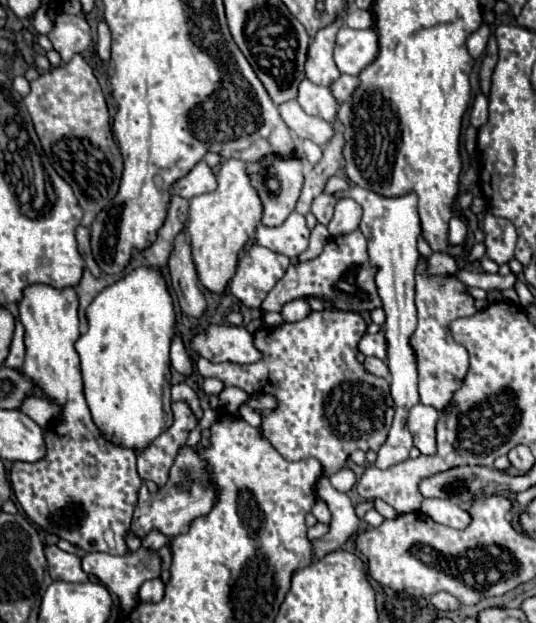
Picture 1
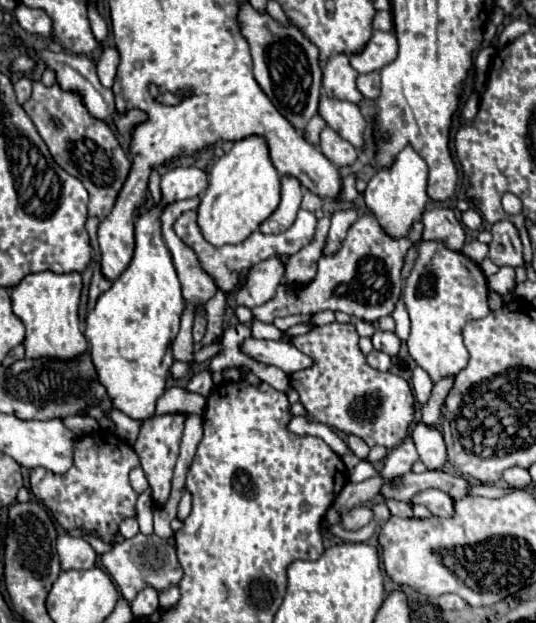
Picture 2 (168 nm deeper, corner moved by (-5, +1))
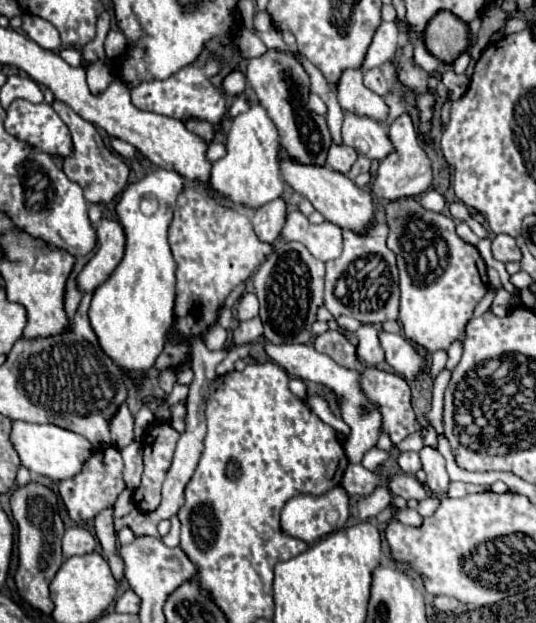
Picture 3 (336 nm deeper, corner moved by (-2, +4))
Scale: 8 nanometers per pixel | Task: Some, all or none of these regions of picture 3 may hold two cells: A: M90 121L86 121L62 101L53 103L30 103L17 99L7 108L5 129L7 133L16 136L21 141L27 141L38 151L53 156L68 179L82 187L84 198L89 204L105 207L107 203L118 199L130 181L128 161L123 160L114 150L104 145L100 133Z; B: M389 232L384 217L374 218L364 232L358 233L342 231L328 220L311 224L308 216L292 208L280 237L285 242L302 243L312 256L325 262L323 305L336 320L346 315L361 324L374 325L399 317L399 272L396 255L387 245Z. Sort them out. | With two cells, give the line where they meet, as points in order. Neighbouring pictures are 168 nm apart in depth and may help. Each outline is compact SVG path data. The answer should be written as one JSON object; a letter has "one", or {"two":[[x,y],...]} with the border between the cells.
{"A":{"two":[[51,104],[53,110],[67,126],[71,138],[71,152],[69,154],[52,155]]},"B":{"two":[[342,231],[342,250],[340,254],[325,262]]}}

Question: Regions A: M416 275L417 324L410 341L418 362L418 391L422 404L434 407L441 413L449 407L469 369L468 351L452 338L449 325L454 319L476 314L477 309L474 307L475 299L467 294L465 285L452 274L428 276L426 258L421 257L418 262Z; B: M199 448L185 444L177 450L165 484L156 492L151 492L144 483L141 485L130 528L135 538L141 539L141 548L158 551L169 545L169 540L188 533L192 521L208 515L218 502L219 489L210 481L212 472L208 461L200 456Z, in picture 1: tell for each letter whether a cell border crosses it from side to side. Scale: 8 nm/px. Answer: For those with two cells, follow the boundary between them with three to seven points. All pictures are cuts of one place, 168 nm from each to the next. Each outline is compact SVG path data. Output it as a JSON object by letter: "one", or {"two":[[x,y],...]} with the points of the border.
{"A":"one","B":{"two":[[141,539],[150,530],[158,530],[169,539]]}}

